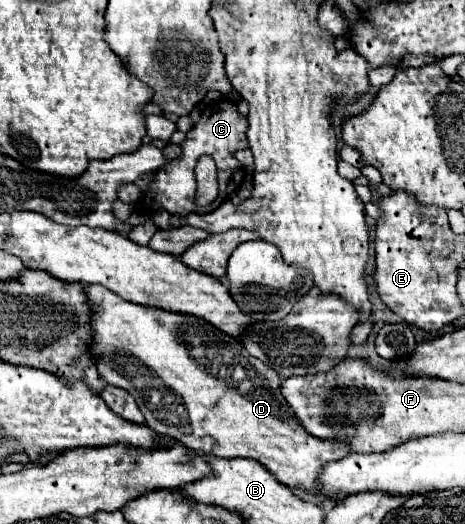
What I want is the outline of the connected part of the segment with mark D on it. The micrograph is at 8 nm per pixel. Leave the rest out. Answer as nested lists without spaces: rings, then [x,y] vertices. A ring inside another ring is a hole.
[[[86,284],[84,288],[94,310],[94,342],[90,346],[90,354],[96,358],[98,372],[108,384],[124,388],[134,396],[146,424],[156,434],[168,434],[194,452],[208,452],[220,458],[256,460],[264,464],[282,484],[310,494],[320,492],[318,476],[322,466],[352,452],[344,440],[320,440],[306,432],[280,392],[282,378],[278,372],[262,364],[258,358],[252,358],[236,338],[222,334],[196,316],[132,304],[102,286]]]

